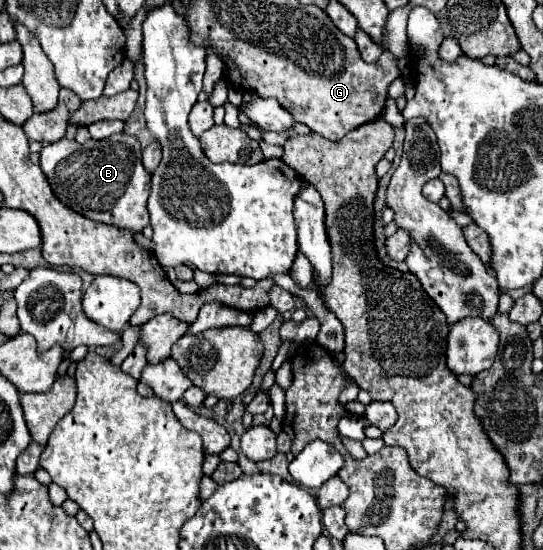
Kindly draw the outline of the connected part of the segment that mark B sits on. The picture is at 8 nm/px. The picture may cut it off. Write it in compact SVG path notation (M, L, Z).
M122 132L106 140L88 140L84 144L62 138L42 148L40 168L48 176L58 200L86 218L130 232L142 232L142 228L148 226L146 200L150 194L150 174L142 166L142 150L136 136Z

